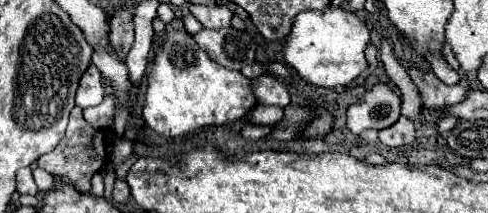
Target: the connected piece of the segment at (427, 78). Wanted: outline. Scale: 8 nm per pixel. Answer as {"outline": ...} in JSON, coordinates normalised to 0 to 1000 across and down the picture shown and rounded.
{"outline":[[[842,324],[838,343],[863,437],[867,493],[875,493],[875,502],[916,512],[928,484],[941,484],[961,427],[961,390],[953,371],[945,371],[936,399],[920,408],[920,399],[904,390],[887,343],[863,343],[855,324]]]}

